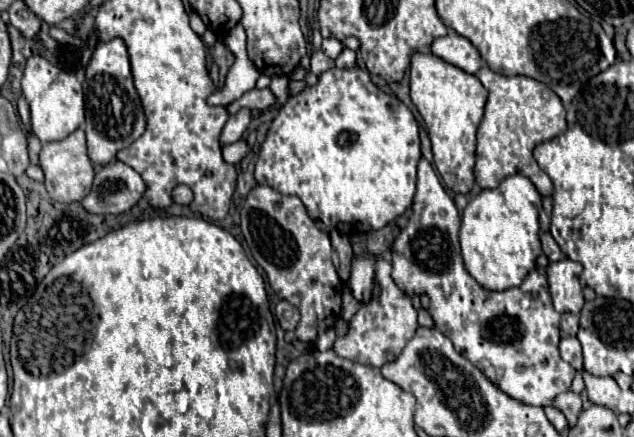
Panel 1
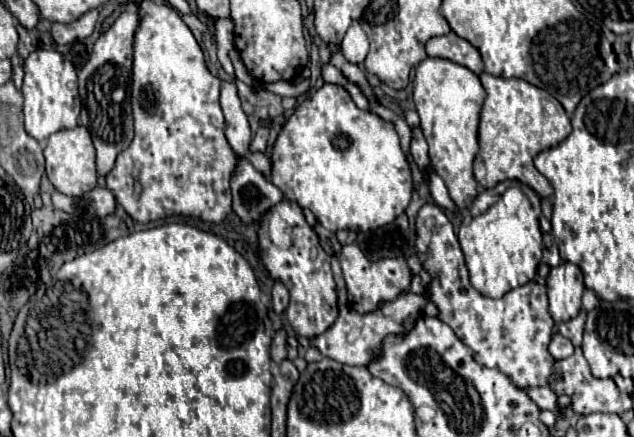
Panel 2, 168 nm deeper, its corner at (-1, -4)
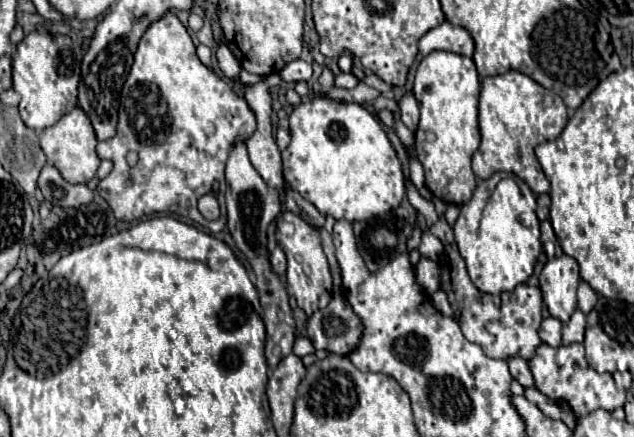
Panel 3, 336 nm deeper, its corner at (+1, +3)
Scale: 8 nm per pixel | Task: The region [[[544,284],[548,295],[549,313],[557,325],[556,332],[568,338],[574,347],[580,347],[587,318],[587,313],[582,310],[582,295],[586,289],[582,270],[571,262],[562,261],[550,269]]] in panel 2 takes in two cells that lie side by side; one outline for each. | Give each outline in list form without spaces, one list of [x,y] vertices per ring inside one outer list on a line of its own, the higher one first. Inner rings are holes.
[[[562,261],[550,269],[544,281],[548,295],[548,308],[556,325],[579,315],[582,295],[586,286],[579,266]]]
[[[581,310],[579,311],[579,315],[577,317],[567,320],[567,322],[558,324],[556,332],[562,334],[564,338],[568,338],[574,347],[580,347],[580,345],[582,345],[586,318],[587,313]]]

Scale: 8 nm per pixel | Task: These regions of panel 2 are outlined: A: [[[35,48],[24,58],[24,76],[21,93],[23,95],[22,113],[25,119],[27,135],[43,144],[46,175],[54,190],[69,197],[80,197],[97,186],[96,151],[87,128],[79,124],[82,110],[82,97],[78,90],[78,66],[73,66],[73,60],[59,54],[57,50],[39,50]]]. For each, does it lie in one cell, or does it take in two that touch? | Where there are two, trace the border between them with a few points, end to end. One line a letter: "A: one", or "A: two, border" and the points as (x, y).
A: two, border (78, 125), (55, 131), (44, 144)

